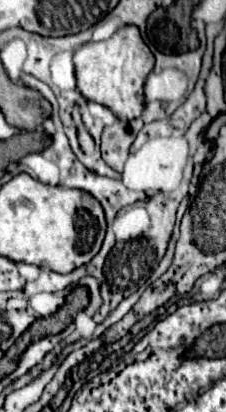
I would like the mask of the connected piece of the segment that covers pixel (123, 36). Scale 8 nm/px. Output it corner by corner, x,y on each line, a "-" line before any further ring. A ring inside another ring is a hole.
123,26
103,42
87,42
73,54
77,88
89,100
113,110
117,118
137,118
143,110
143,84
153,70
155,58
143,42
137,26
-
125,74
125,76
123,76

